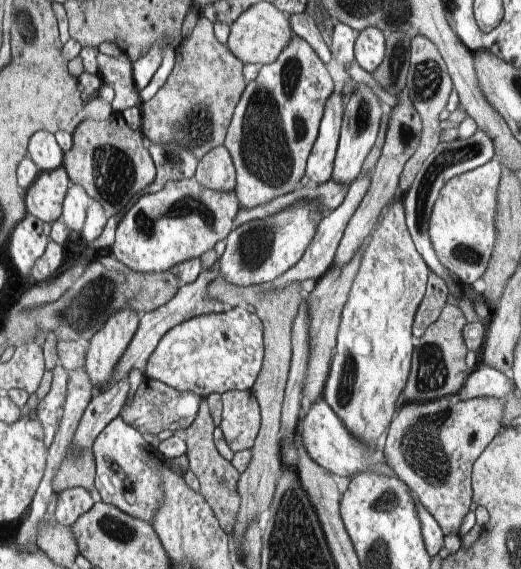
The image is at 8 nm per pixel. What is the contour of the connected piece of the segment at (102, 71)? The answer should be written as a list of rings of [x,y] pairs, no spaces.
[[[103,49],[98,56],[98,75],[105,85],[113,88],[114,111],[140,106],[142,99],[133,82],[134,66],[124,53]]]

